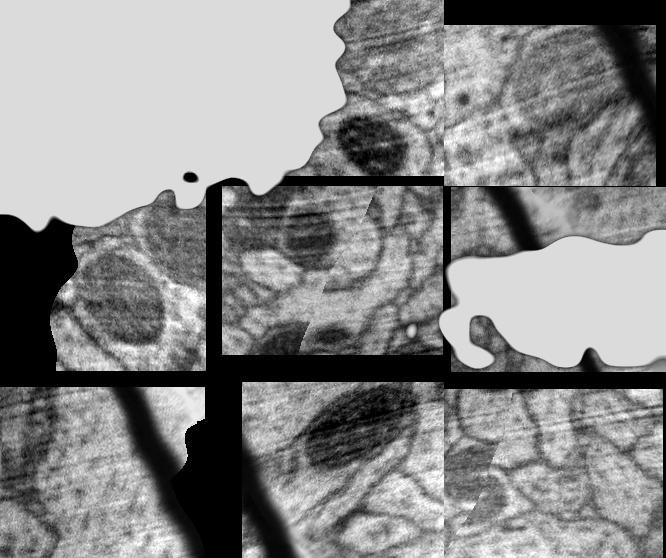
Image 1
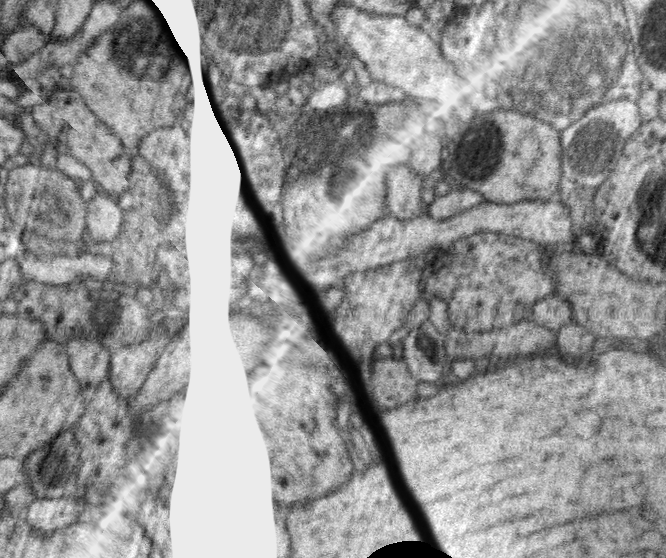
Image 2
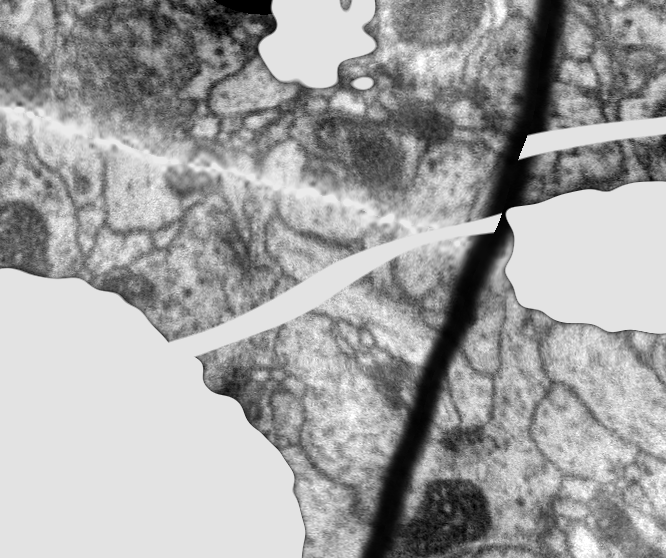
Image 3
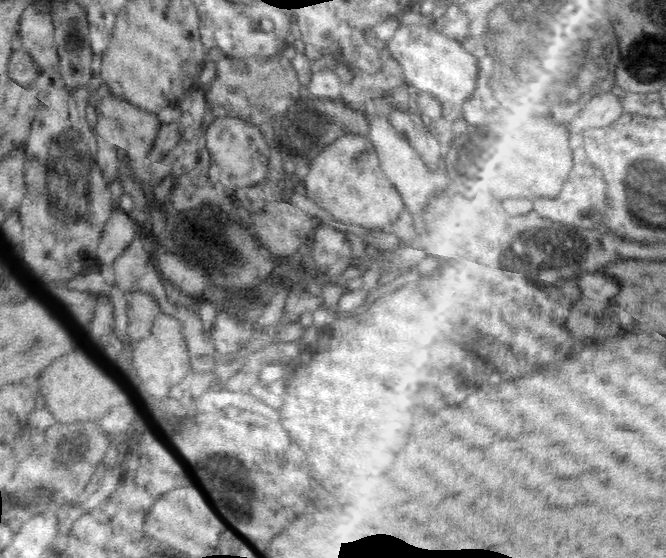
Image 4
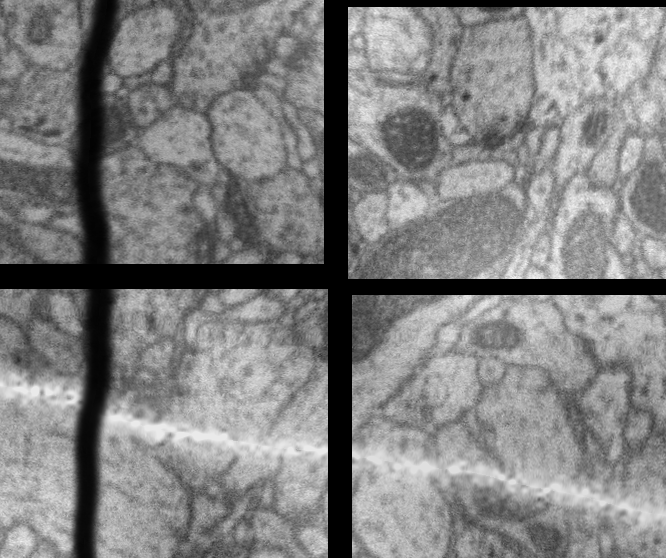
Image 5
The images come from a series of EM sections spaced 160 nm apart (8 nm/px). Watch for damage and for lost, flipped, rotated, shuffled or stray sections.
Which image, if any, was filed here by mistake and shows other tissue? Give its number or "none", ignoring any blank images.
none

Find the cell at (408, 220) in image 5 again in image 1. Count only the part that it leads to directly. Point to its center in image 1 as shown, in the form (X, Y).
(474, 173)

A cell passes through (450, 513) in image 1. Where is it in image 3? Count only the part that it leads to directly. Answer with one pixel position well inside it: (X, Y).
(55, 146)

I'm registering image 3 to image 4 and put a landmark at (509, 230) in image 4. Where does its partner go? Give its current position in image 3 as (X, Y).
(165, 258)

